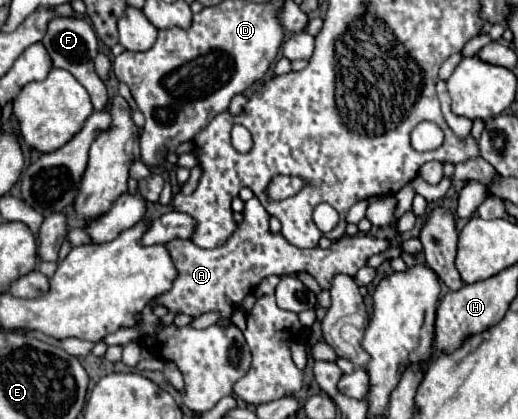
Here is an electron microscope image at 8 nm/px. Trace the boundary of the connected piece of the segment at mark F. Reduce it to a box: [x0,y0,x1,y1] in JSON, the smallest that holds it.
[40,16,108,110]

